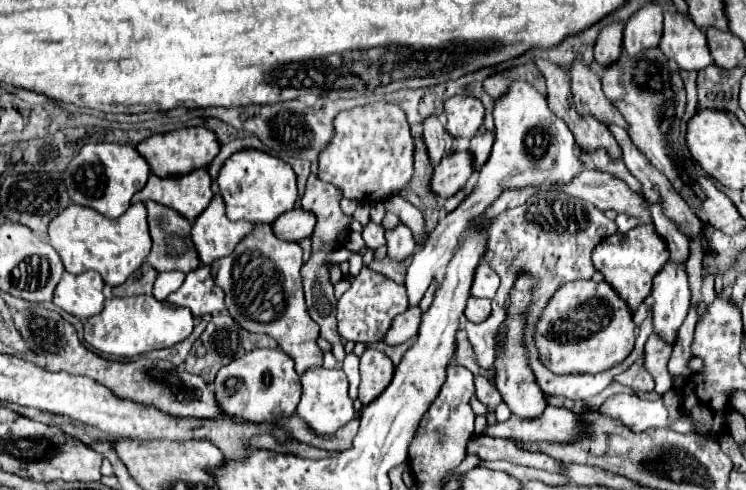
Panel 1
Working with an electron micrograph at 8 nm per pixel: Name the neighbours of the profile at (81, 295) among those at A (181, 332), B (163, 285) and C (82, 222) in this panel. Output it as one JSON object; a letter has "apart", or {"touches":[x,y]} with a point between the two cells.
{"A":{"touches":[96,313]},"B":"apart","C":{"touches":[86,271]}}

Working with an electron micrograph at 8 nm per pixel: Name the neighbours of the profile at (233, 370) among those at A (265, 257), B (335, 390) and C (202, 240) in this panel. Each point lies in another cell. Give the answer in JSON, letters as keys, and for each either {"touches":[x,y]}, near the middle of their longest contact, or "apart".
{"A":{"touches":[291,359]},"B":{"touches":[300,394]},"C":"apart"}

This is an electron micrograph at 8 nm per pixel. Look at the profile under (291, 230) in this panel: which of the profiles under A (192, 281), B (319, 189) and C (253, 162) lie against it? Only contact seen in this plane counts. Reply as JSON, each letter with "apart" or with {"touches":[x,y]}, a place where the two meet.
{"A":"apart","B":{"touches":[311,213]},"C":{"touches":[284,213]}}

